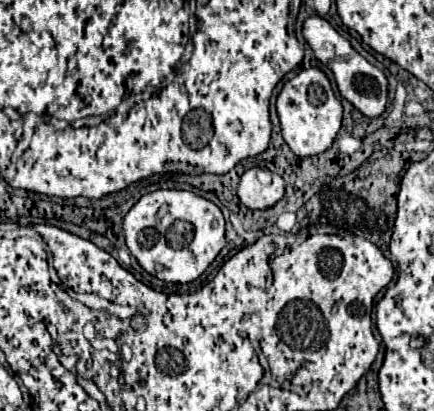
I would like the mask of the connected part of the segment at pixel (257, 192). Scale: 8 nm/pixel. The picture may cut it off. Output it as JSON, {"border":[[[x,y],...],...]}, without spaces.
{"border":[[[250,168],[238,184],[238,198],[250,210],[272,208],[284,196],[284,180],[278,174],[262,168]]]}

